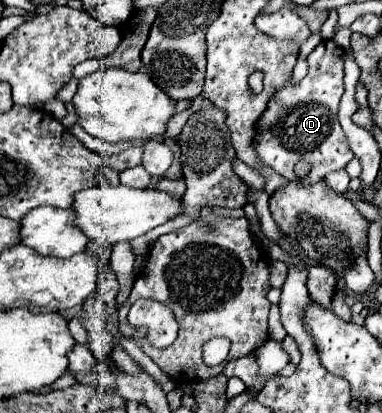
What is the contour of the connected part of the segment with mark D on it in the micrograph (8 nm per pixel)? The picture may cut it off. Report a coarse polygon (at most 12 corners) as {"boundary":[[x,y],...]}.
{"boundary":[[323,40],[309,74],[271,98],[259,160],[303,184],[353,160],[337,120],[343,48]]}

